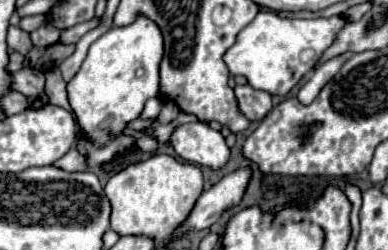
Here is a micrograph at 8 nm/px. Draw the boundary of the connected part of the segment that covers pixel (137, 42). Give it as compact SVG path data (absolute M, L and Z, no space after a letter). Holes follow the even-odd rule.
M139 16L131 26L107 30L99 40L95 40L89 48L89 54L81 66L81 70L67 82L67 98L71 110L77 118L81 134L77 134L75 150L85 158L91 150L113 142L127 128L131 120L137 120L143 112L143 106L149 98L159 94L159 62L163 58L163 36L155 22ZM137 68L143 68L143 76L137 76Z

